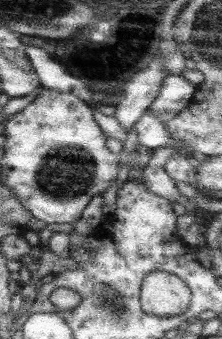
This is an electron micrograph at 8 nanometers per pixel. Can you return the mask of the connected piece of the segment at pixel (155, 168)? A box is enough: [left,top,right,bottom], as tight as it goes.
[141,150,189,201]

